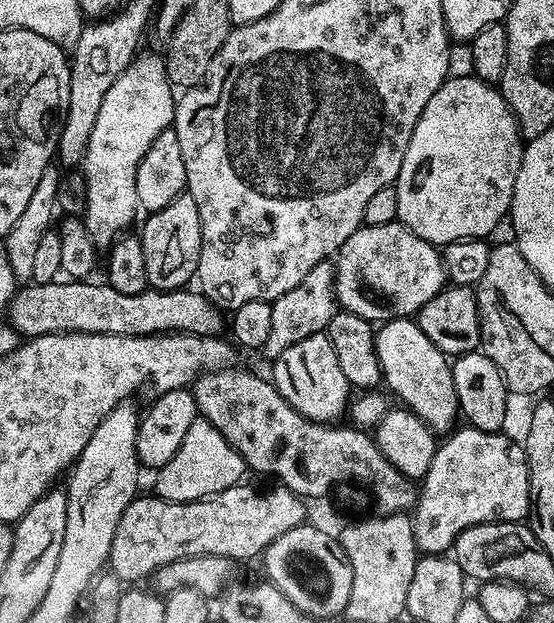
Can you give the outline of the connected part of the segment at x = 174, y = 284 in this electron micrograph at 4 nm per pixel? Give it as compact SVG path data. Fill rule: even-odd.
M188 194L178 196L164 210L149 213L146 225L140 229L144 246L144 270L148 270L148 285L159 292L173 292L187 287L195 279L200 262L200 214L196 202Z

